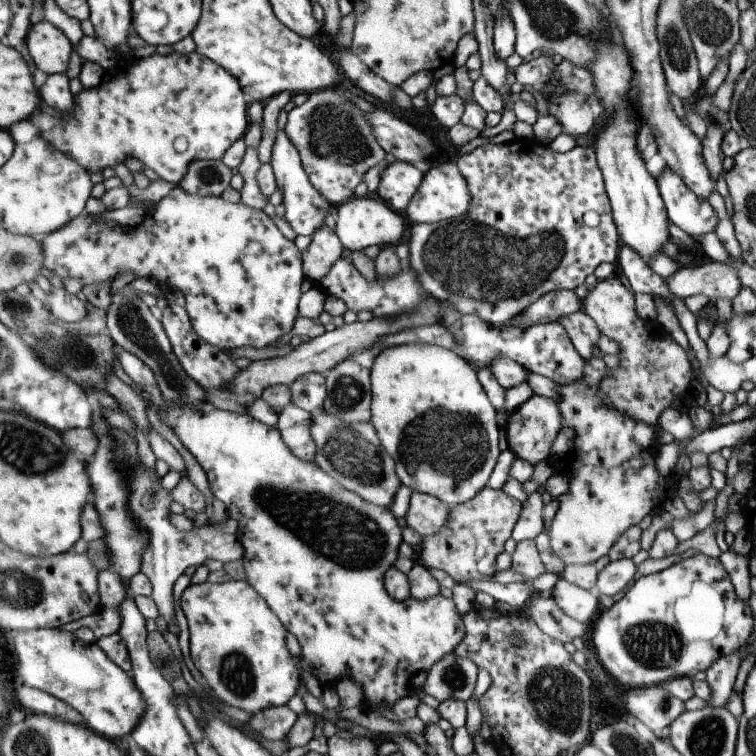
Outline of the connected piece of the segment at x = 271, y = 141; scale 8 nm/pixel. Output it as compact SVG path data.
M281 92L274 99L270 99L264 107L262 140L258 146L261 164L269 164L272 161L273 148L279 131L279 114L287 104L291 104L292 97L291 92Z

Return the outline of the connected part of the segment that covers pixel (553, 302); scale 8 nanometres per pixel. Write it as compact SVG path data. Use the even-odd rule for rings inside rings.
M559 290L543 296L538 302L531 304L526 312L519 314L509 324L519 325L521 328L531 328L535 324L549 324L557 322L563 316L575 314L584 309L584 299L577 296L573 290Z

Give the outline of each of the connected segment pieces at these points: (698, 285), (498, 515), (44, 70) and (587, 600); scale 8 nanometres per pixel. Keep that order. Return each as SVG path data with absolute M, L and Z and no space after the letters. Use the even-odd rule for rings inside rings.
M704 261L701 266L683 267L667 283L678 298L702 294L711 302L725 299L729 302L739 291L740 283L736 266L732 262Z
M487 486L473 500L451 507L449 523L435 536L425 536L421 544L423 565L442 570L450 575L456 584L471 580L491 580L497 574L497 556L513 534L521 518L523 504L503 490Z
M46 20L33 23L26 46L39 75L67 72L73 58L74 45L66 33L55 24Z
M559 576L552 597L570 618L594 625L599 616L599 603L604 601L595 591L587 591Z

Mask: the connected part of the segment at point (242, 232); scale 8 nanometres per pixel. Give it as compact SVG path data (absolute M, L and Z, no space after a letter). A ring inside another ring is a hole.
M181 186L162 198L143 221L129 231L124 226L103 222L84 214L67 227L47 235L44 247L45 267L58 277L78 278L87 284L112 282L123 270L132 270L136 278L147 277L164 292L179 290L186 298L186 310L195 332L207 343L230 350L250 346L255 349L277 344L295 326L303 295L303 251L289 240L263 210L246 206L242 201L231 204L220 197L192 196Z

